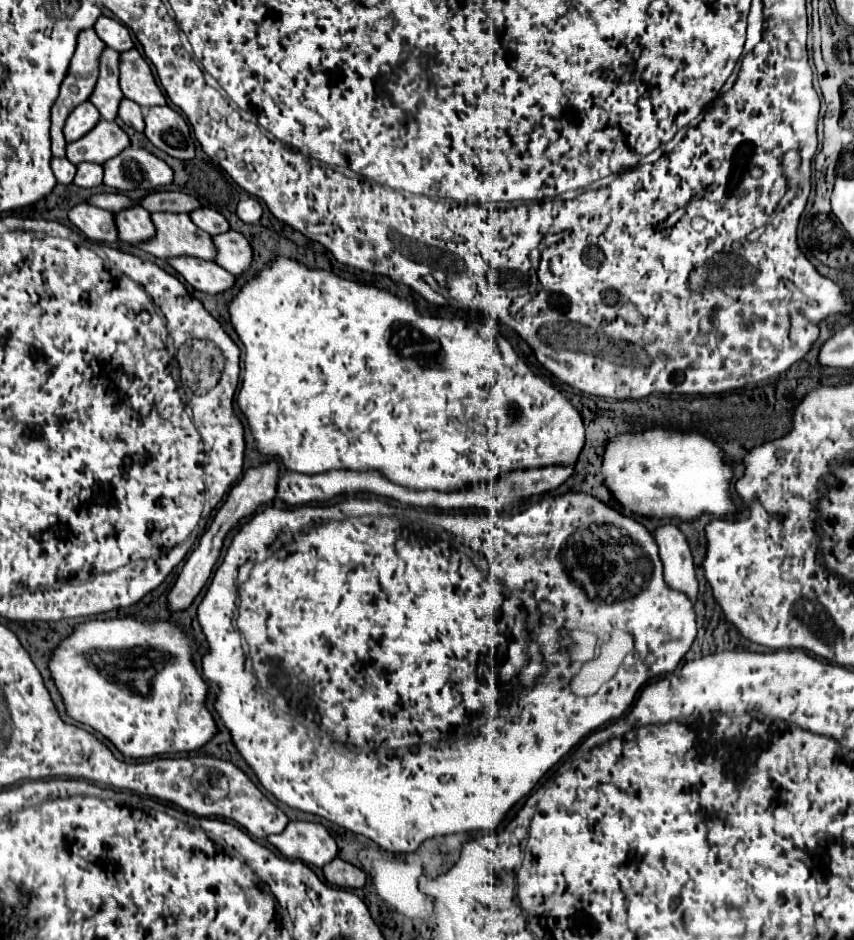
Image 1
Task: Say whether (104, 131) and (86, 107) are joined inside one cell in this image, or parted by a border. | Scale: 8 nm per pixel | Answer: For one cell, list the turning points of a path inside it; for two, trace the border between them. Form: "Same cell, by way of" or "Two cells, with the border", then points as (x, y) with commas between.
Two cells, with the border (67, 143), (73, 143), (81, 139), (81, 136), (86, 135), (86, 133), (89, 133), (89, 130), (96, 127), (101, 118)

